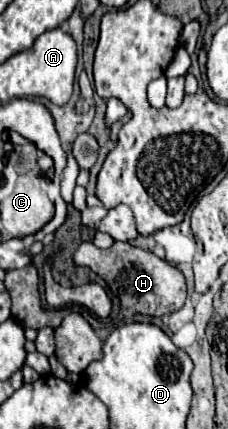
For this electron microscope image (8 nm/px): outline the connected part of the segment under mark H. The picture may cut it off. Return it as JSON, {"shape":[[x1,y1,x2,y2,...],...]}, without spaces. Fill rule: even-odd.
{"shape":[[90,241,80,243,80,247,74,253,74,265,96,271,108,283,108,287,112,287,112,293,118,295,122,303,124,317,132,317,136,313,164,317,182,309,186,301,186,281,182,271,156,257,154,253,134,247,130,243,116,241,110,249,98,249]]}

